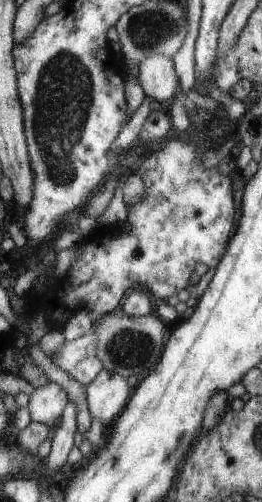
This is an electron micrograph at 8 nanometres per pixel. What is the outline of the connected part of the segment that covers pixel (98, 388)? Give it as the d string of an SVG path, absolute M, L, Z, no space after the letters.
M105 368L87 386L86 392L91 417L102 420L107 426L111 426L111 422L122 411L129 398L125 378Z

